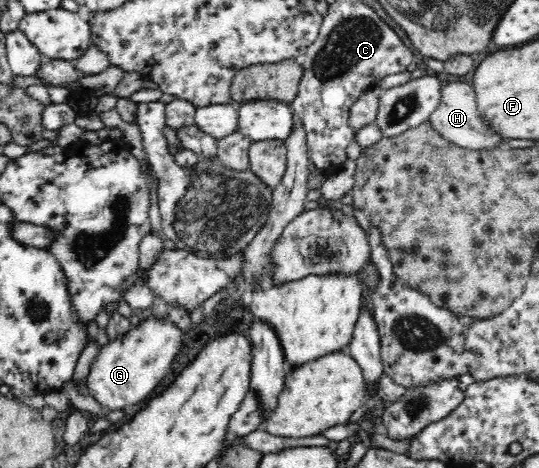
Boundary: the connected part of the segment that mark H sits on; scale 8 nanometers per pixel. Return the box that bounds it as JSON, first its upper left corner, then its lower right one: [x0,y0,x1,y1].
[430,82,507,151]

